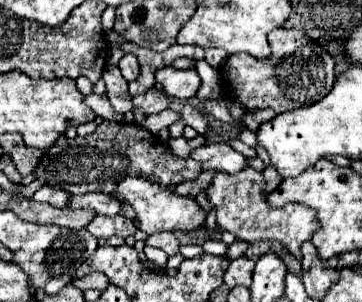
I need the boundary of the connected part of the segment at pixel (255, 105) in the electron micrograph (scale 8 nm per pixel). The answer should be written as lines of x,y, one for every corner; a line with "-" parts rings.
274,29
268,35
272,55
268,59
254,59
248,53
226,57
220,65
228,95
244,109
256,111
272,107
276,113
308,107
330,93
334,85
334,59
332,55
312,41
300,29

